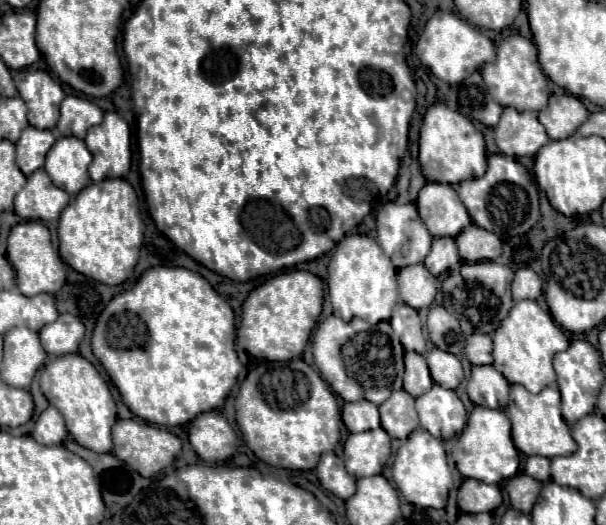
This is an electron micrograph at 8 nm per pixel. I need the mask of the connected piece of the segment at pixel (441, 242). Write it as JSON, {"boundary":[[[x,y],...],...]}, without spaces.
{"boundary":[[[449,236],[433,238],[431,252],[425,258],[425,266],[429,268],[429,272],[433,272],[433,276],[441,276],[443,272],[457,266],[459,262],[461,262],[461,258],[457,256],[457,244],[453,238],[449,238]]]}

